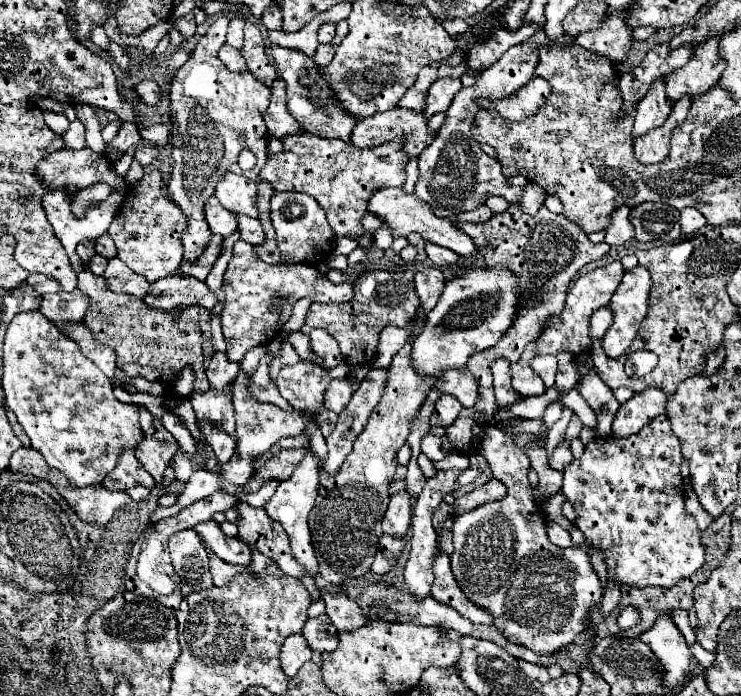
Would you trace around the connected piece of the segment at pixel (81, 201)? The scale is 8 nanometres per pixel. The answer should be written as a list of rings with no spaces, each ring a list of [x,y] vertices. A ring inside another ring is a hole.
[[[105,183],[87,187],[81,190],[71,205],[72,213],[76,218],[82,218],[85,211],[94,205],[99,205],[109,197],[111,187]]]

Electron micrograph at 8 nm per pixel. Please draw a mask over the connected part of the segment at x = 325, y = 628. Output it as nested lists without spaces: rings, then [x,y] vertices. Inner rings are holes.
[[[321,615],[317,619],[309,619],[303,627],[303,635],[311,649],[315,651],[333,651],[337,649],[337,629],[333,629],[333,623],[327,615]]]

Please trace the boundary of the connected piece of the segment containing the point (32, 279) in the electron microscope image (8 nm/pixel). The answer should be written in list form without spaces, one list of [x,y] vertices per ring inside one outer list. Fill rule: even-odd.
[[[29,275],[29,279],[25,281],[29,287],[33,287],[39,295],[47,295],[47,293],[59,293],[61,285],[57,281],[53,281],[51,277],[45,275]]]

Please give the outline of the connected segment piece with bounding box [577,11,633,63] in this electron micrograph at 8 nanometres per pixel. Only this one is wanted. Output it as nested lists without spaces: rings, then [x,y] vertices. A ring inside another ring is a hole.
[[[613,13],[597,31],[587,31],[577,35],[577,43],[595,55],[603,55],[613,63],[621,63],[629,57],[633,47],[633,29],[625,25],[629,13]]]

